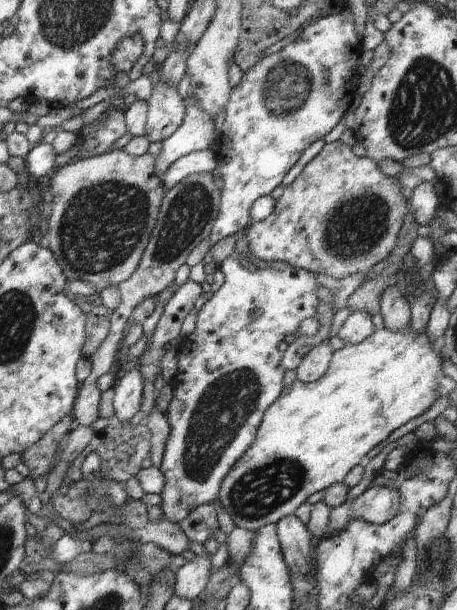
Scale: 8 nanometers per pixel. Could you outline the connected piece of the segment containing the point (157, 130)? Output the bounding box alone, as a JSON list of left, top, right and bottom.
[146,79,186,142]

